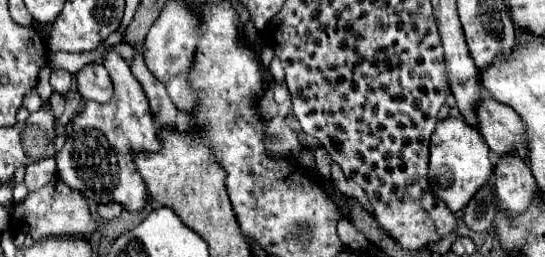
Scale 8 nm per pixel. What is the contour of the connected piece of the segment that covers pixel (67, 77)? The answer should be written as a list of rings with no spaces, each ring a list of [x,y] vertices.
[[[53,70],[51,72],[51,88],[61,96],[65,96],[69,92],[71,80],[73,80],[73,76],[67,70]]]

